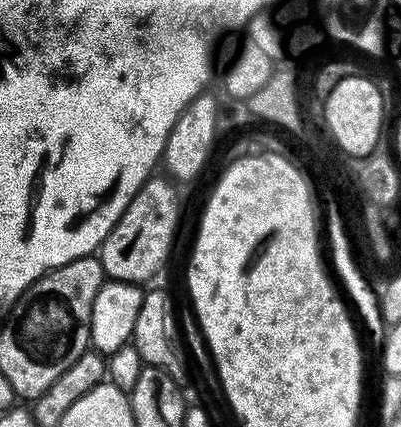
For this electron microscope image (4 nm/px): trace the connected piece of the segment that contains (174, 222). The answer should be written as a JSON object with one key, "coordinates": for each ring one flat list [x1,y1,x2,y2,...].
{"coordinates":[[148,178,143,188,138,191,129,201,125,213,113,225,113,229,105,237,105,241,99,246,97,257,103,266,103,274,108,280,116,283,133,283,136,285,147,285,147,282,162,269,171,255,171,246,177,243,177,232,181,227,181,216,179,217,179,195,175,192,176,184,170,178,163,179]]}

